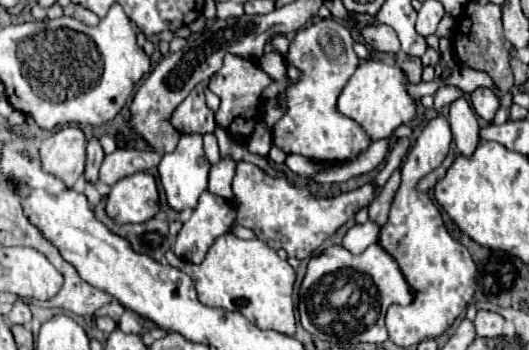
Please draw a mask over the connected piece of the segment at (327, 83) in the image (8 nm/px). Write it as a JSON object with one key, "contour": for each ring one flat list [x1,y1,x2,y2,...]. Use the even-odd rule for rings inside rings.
{"contour":[[327,18,297,30,285,54,285,64,301,70,301,78,277,98,285,114,269,128,273,146,285,154,301,154,313,162,349,162,365,152,371,144,365,128,337,110,337,98,359,66,349,28,339,20],[325,34,333,36,327,44,323,40]]}

